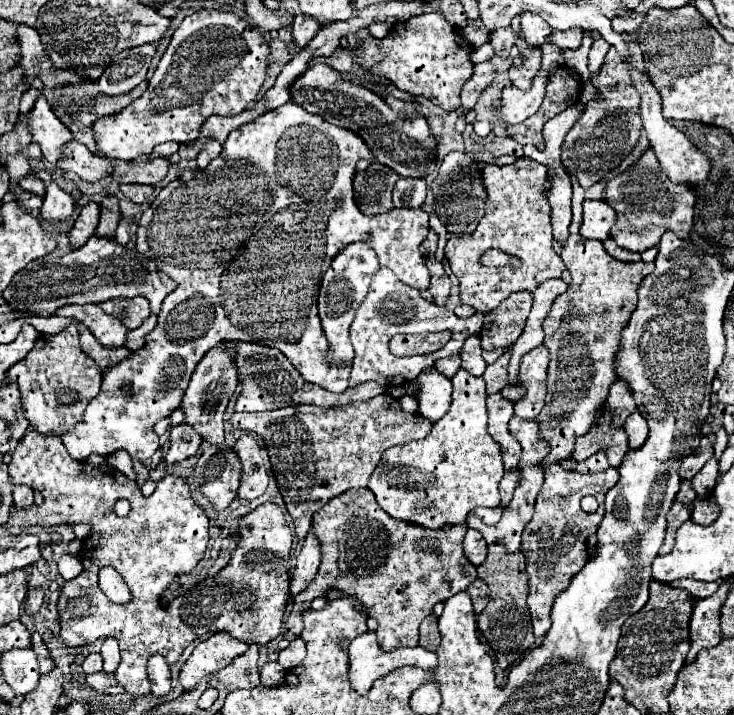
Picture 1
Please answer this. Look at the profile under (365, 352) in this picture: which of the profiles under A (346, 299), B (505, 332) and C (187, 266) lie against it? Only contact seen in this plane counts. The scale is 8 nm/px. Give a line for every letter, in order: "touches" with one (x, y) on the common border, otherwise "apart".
A: touches (355, 315)
B: touches (482, 325)
C: touches (399, 278)

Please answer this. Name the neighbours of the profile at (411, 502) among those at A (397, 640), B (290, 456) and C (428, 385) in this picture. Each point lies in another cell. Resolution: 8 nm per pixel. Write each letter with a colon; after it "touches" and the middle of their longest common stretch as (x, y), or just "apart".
A: touches (406, 520)
B: touches (392, 446)
C: touches (450, 401)

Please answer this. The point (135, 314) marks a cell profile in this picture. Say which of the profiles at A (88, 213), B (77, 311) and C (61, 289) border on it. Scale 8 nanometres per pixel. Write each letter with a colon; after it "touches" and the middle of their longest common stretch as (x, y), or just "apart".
A: apart
B: touches (113, 316)
C: touches (129, 297)

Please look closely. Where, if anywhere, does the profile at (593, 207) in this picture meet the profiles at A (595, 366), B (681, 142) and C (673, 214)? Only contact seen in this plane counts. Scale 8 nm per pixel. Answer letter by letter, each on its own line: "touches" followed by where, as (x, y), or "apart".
A: touches (592, 238)
B: apart
C: touches (615, 214)

